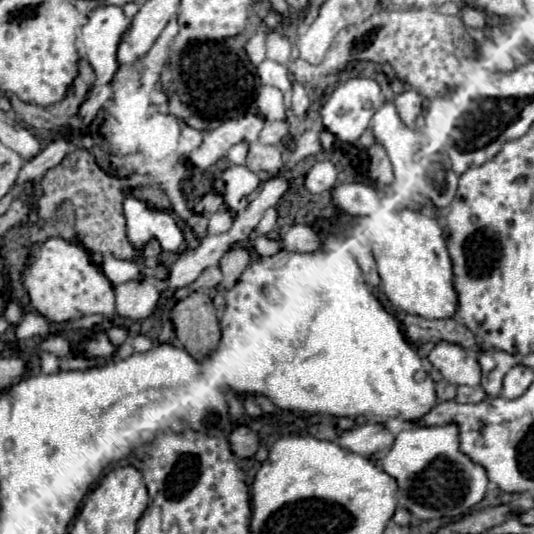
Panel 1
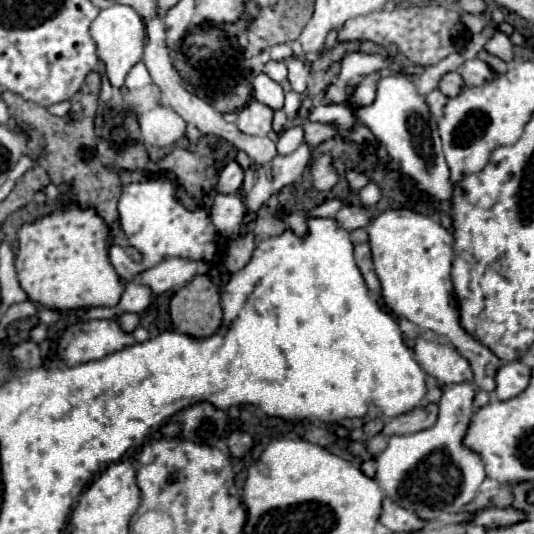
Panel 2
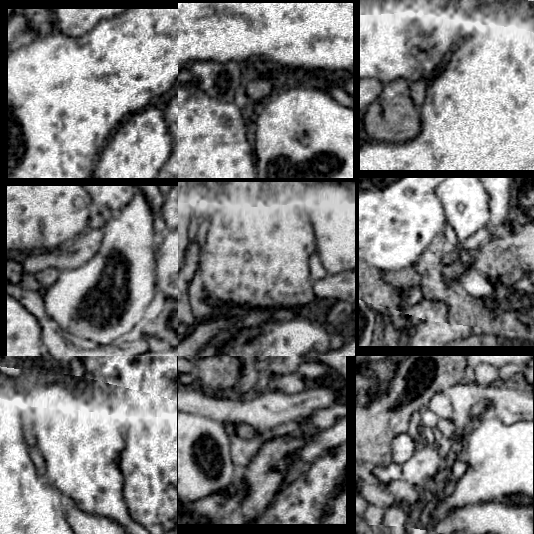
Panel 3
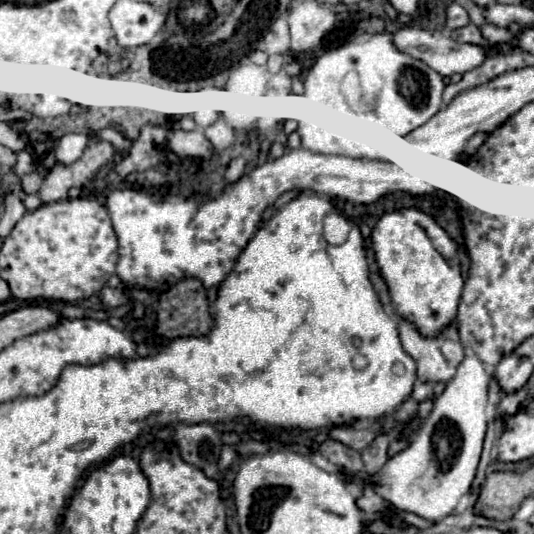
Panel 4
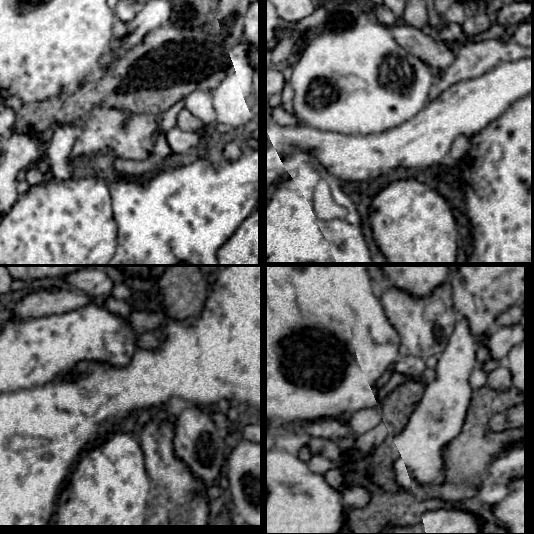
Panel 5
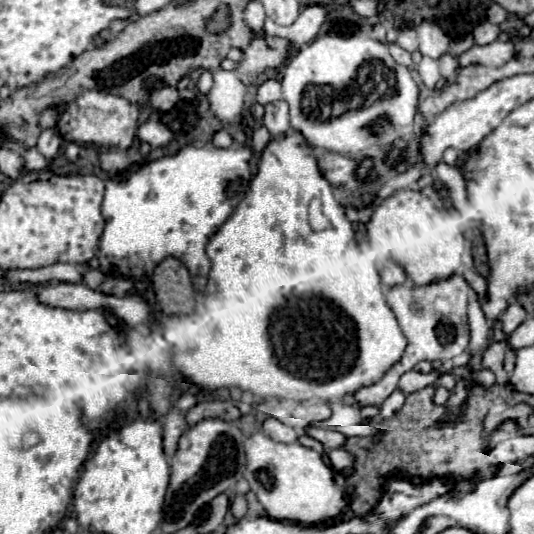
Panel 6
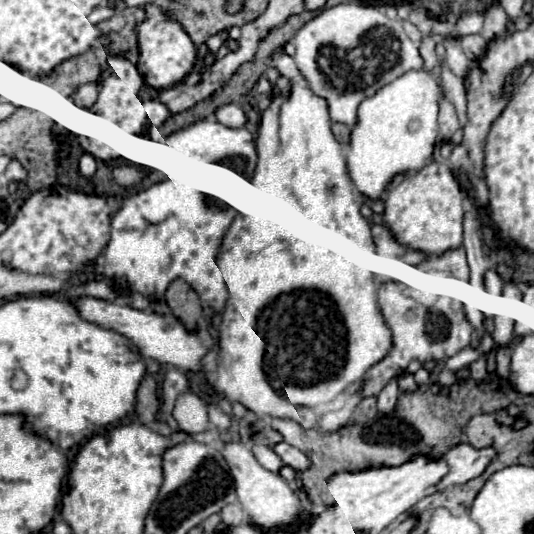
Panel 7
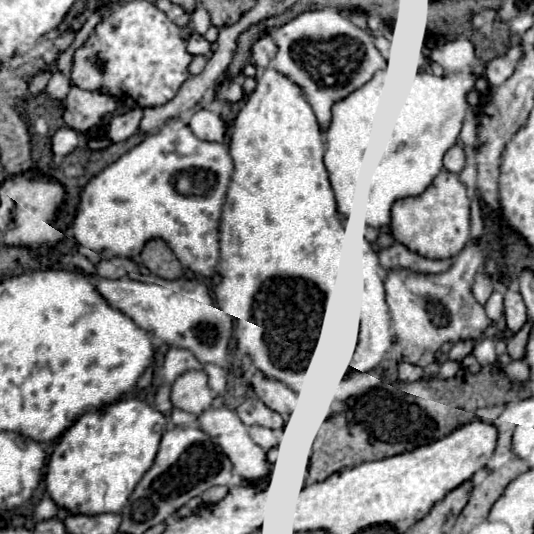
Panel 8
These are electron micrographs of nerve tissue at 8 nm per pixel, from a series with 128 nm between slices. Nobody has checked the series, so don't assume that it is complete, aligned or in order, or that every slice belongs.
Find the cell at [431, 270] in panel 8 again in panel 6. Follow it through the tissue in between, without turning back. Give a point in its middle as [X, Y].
[392, 275]

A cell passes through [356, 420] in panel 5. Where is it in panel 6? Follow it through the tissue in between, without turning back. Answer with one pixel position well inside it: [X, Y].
[433, 335]

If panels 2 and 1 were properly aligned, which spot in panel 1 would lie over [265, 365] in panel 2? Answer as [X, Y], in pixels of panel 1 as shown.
[270, 359]

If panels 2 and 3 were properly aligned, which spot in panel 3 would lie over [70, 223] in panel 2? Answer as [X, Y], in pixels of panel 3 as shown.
[266, 226]

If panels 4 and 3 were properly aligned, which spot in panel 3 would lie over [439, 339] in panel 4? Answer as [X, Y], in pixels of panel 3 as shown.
[102, 509]

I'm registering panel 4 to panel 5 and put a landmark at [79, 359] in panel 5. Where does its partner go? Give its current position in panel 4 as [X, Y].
[81, 368]

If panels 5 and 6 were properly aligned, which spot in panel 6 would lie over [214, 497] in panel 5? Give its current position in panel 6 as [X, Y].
[233, 496]

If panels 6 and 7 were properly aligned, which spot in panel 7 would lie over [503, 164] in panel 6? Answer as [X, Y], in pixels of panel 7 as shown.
[515, 142]

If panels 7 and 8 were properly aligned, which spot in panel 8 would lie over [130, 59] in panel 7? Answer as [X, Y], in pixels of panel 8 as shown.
[113, 72]

